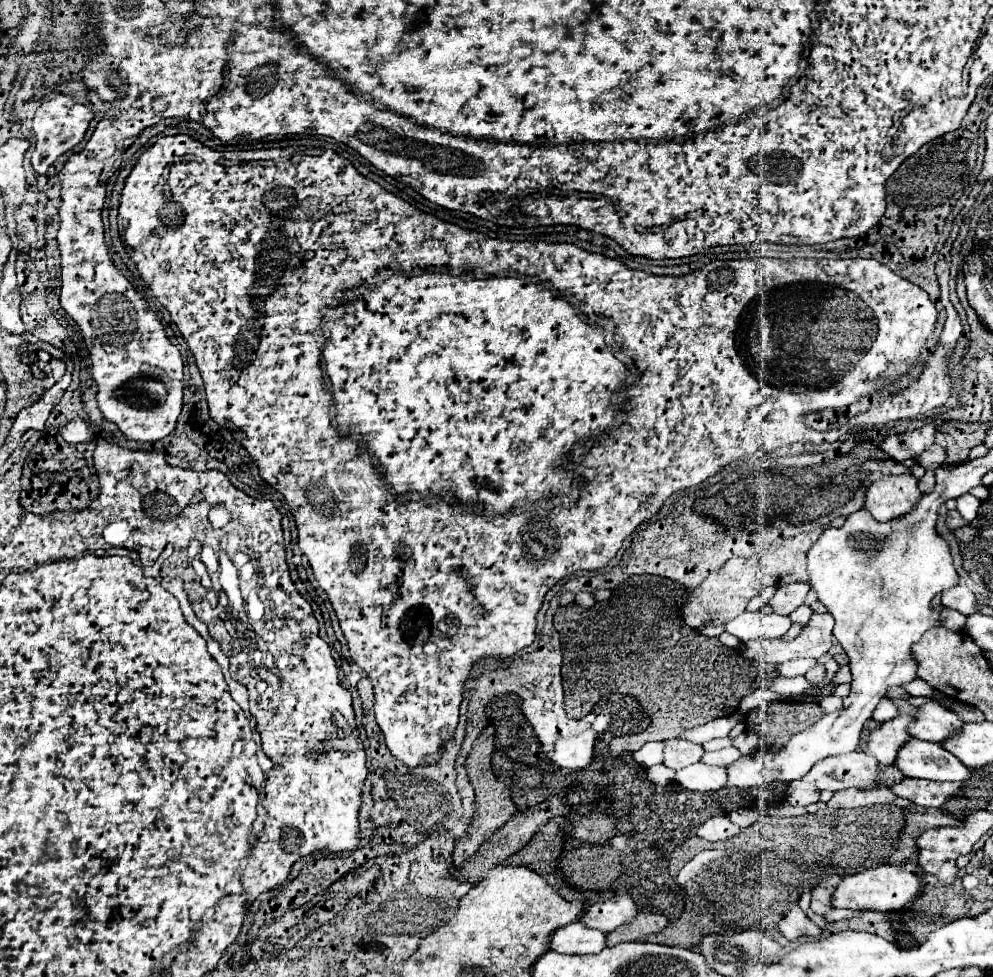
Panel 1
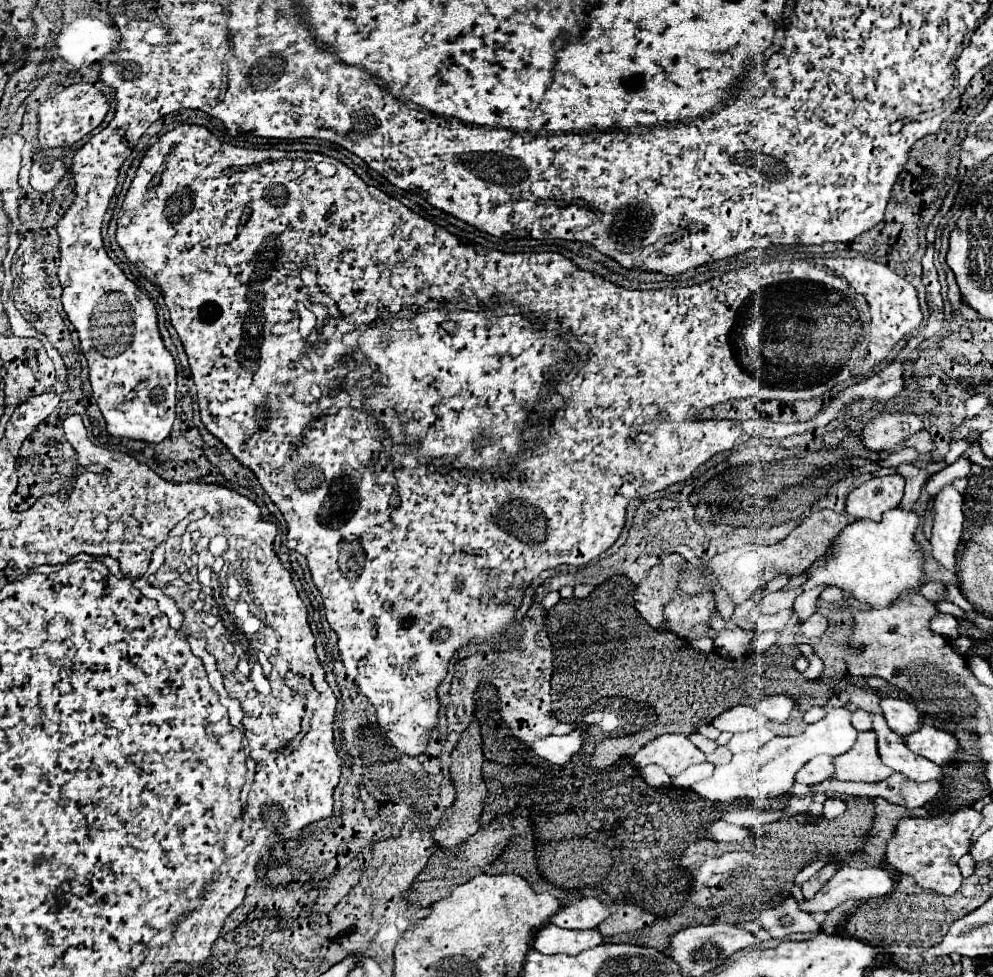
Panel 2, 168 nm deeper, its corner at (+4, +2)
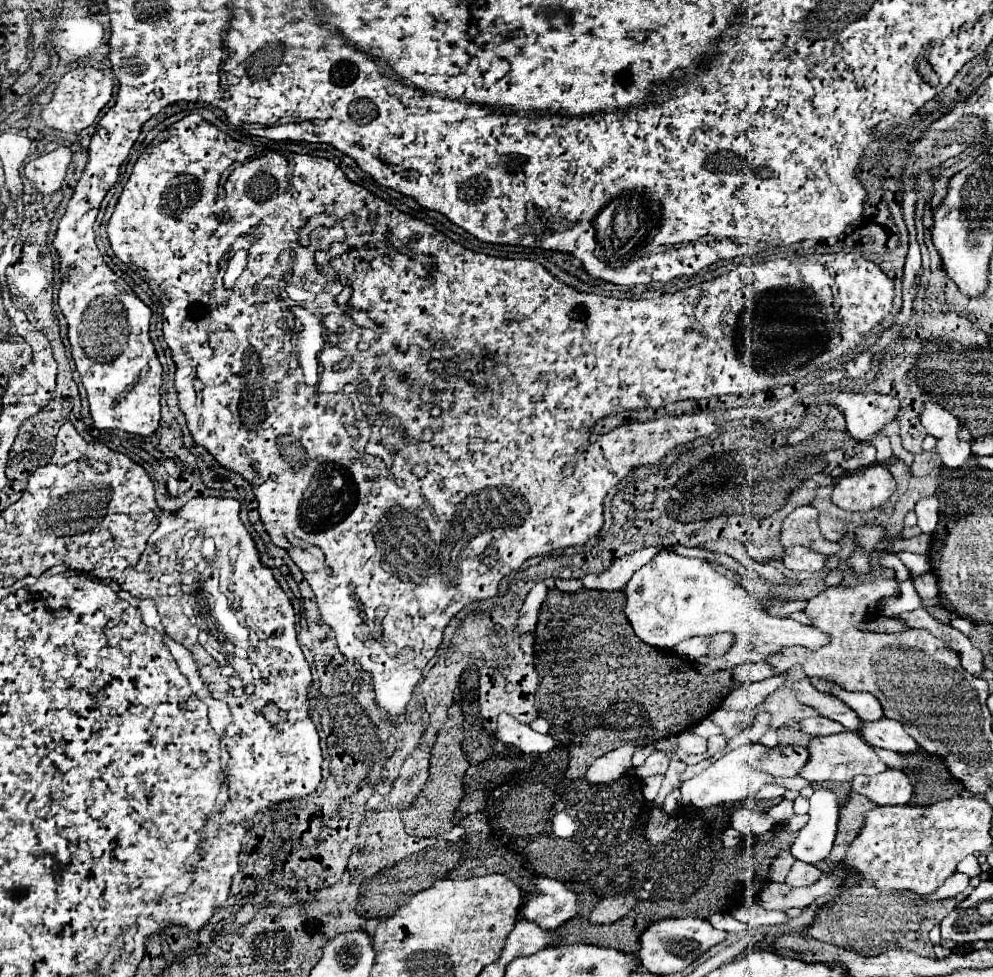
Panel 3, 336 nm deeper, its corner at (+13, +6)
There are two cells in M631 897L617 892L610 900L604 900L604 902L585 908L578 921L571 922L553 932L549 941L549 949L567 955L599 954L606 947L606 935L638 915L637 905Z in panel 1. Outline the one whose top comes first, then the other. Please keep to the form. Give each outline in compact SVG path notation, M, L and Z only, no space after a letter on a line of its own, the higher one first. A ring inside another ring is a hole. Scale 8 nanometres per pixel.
M617 892L610 900L592 904L591 907L585 908L578 923L607 935L638 915L637 905L631 897Z
M578 921L555 930L549 941L549 949L567 955L599 954L605 947L604 932L587 928Z

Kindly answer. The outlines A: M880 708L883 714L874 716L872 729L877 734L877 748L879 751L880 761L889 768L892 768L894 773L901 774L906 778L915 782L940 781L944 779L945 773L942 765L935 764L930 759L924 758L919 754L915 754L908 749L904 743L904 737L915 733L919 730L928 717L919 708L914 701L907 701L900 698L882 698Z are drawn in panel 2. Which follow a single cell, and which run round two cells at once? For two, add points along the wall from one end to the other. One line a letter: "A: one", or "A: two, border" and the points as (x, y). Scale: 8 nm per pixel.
A: two, border (883, 714), (882, 716), (888, 726), (903, 737)

